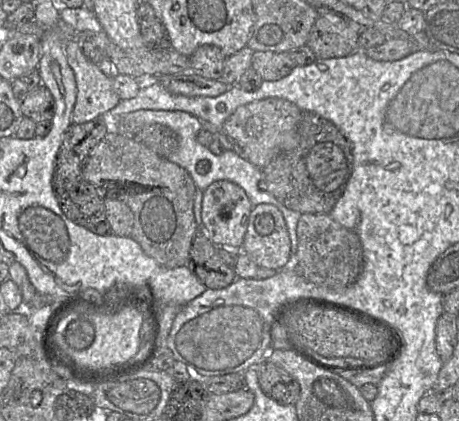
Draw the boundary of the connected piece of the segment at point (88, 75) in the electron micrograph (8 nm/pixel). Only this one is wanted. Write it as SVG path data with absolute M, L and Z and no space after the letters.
M76 40L66 43L65 54L67 62L74 72L77 87L77 96L71 117L72 123L86 123L106 115L121 100L114 91L112 77L106 76L100 71L97 64L86 58Z

